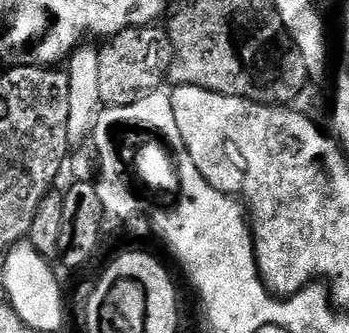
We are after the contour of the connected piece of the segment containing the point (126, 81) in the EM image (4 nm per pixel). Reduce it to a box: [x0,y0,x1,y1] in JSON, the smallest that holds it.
[98,27,174,106]

